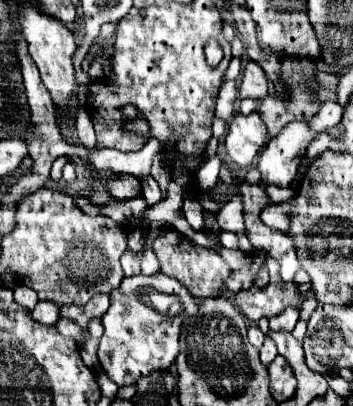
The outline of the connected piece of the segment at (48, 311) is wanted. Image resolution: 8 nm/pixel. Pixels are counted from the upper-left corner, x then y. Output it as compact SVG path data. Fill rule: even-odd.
M37 301L33 309L29 309L29 315L45 325L53 325L59 319L59 307L49 301Z

